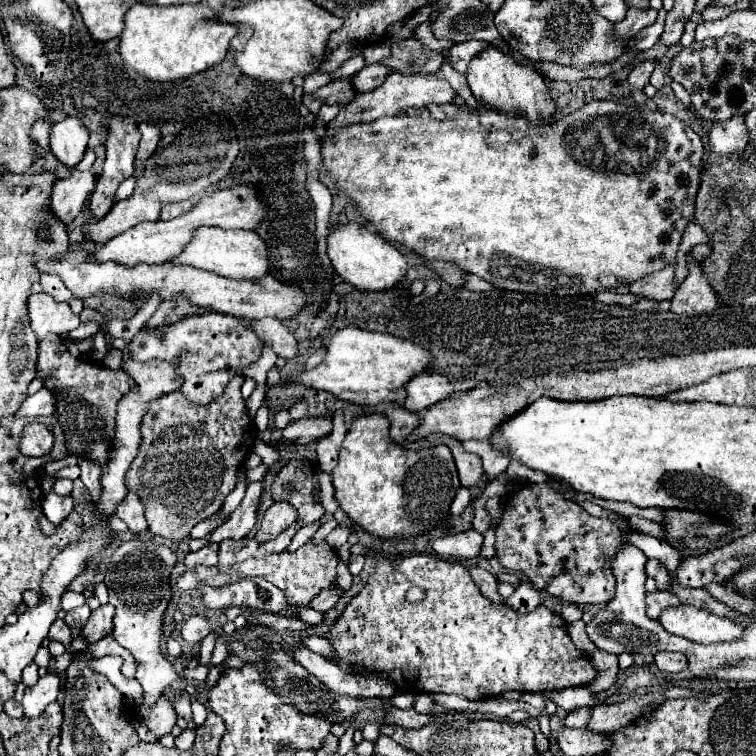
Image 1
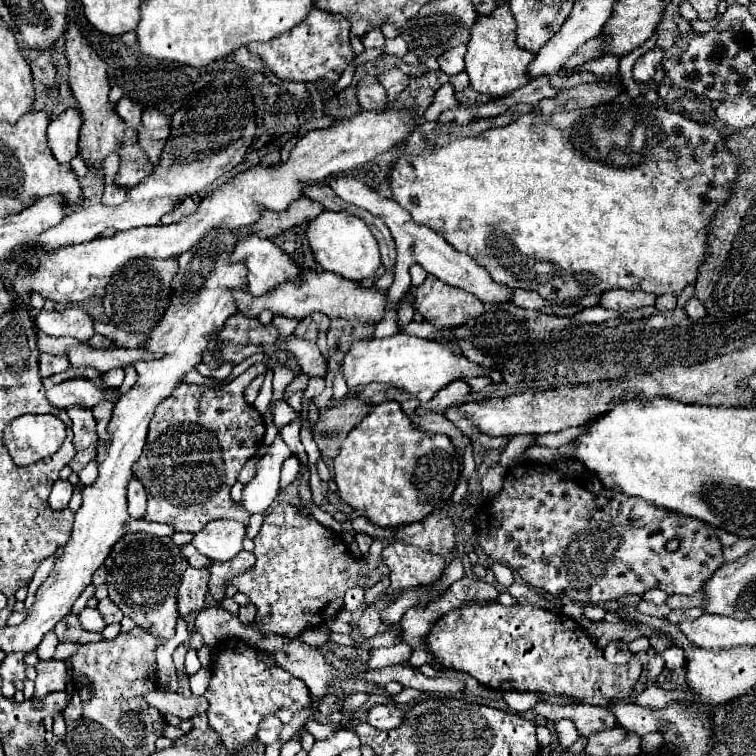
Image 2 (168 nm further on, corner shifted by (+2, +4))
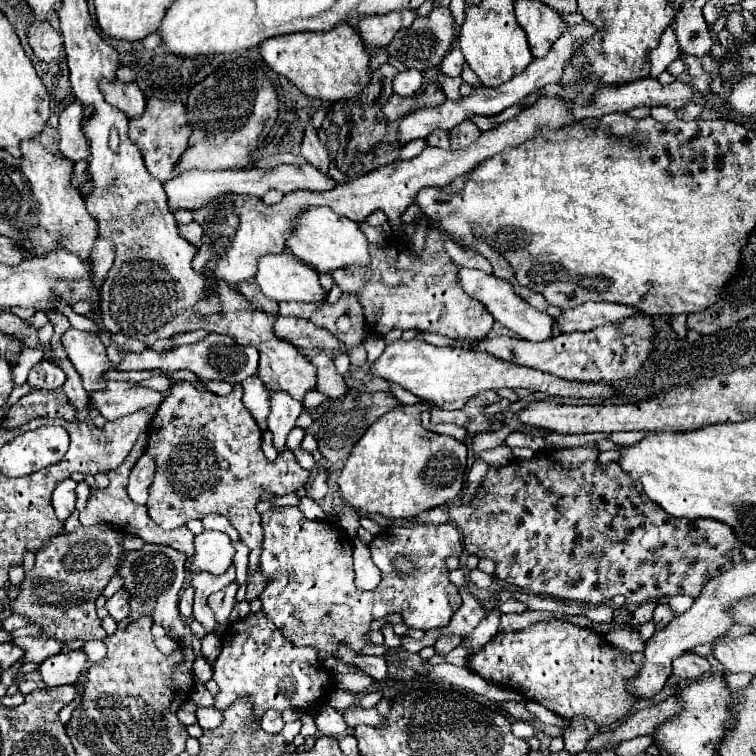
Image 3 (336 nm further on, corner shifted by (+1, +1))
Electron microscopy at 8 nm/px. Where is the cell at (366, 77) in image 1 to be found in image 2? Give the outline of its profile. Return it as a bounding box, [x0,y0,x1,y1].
[377,69,407,101]

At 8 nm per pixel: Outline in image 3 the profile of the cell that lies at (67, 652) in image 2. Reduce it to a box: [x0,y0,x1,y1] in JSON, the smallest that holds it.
[81,640,107,662]

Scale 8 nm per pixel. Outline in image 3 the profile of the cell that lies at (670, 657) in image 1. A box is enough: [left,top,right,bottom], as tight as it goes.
[674,654,710,680]

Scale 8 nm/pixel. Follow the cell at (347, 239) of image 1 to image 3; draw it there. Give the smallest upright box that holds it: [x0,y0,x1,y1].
[284,206,370,274]

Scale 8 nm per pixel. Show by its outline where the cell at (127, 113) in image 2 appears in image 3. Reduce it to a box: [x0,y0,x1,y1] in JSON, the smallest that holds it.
[100,80,144,118]

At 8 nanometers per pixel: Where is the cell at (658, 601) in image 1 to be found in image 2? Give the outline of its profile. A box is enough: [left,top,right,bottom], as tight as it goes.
[637,599,671,617]

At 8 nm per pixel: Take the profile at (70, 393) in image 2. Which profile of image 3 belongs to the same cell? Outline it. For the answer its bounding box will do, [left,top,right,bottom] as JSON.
[90,382,164,420]

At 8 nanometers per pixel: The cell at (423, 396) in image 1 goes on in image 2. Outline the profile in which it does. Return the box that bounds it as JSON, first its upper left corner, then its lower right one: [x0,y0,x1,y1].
[421,379,469,413]

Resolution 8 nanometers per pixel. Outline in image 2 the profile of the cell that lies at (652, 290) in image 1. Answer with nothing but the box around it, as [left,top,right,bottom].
[599,287,657,311]

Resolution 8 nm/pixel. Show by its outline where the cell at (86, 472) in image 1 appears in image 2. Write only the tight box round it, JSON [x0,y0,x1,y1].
[67,407,99,451]

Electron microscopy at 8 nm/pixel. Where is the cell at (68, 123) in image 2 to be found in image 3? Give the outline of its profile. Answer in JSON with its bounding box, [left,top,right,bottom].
[60,100,90,162]

